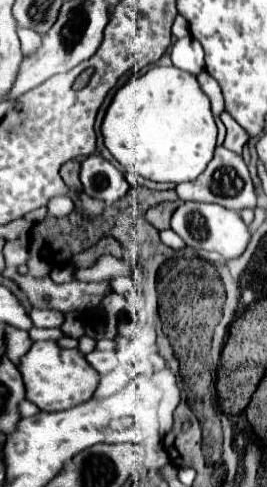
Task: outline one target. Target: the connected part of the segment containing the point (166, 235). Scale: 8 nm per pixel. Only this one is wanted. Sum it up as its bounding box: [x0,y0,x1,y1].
[159,229,185,249]

